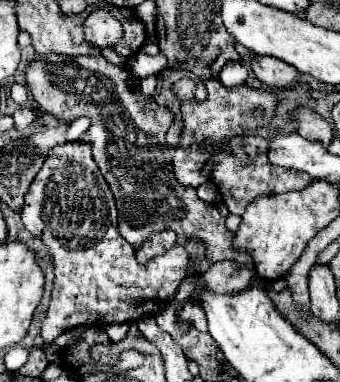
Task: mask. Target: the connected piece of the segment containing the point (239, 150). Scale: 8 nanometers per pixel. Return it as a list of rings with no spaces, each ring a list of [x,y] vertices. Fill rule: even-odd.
[[[236,136],[234,140],[228,142],[226,150],[216,150],[216,166],[210,174],[210,180],[218,186],[220,196],[224,204],[228,206],[230,214],[242,216],[246,206],[256,200],[258,196],[272,196],[272,194],[282,194],[282,192],[298,192],[304,190],[312,178],[304,172],[294,172],[294,170],[280,170],[272,166],[266,158],[268,142],[262,136]]]

